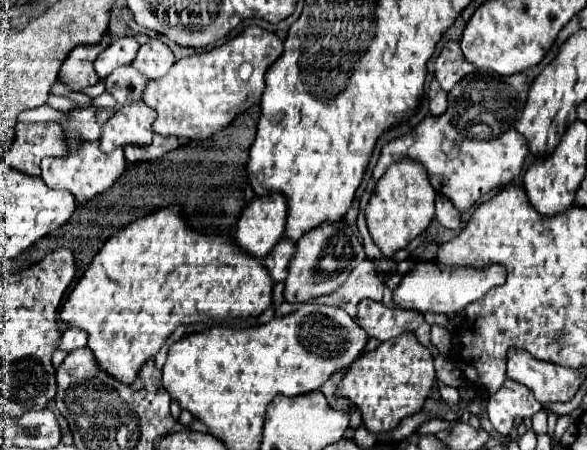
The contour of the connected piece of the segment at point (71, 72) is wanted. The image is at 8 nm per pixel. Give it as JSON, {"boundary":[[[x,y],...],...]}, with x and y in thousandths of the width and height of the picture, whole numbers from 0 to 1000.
{"boundary":[[[179,76],[172,98],[162,107],[128,107],[101,156],[101,182],[107,182],[124,204],[138,204],[148,191],[165,187],[169,173],[162,169],[158,138],[162,138],[162,124],[175,116],[175,102],[186,102],[186,89],[189,80]]]}

